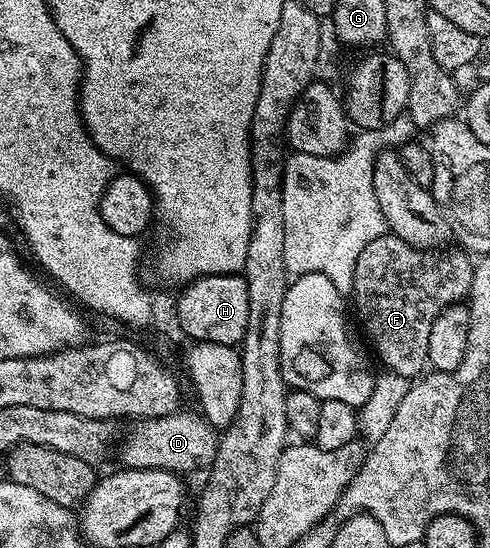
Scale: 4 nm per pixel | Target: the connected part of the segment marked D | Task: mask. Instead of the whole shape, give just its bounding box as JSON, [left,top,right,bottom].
[118,410,219,474]

